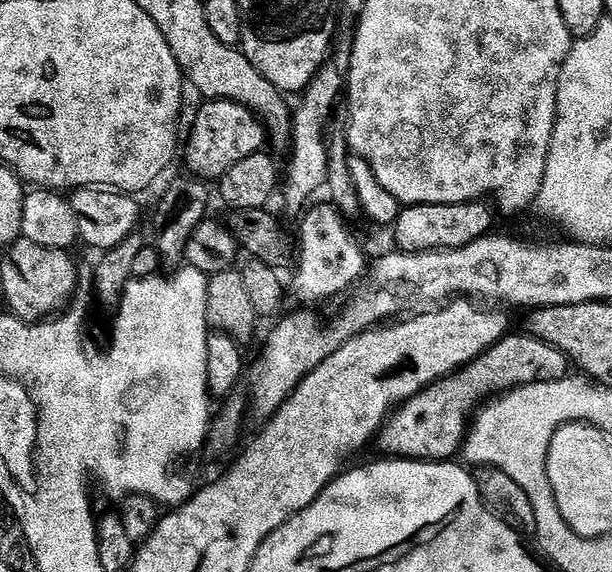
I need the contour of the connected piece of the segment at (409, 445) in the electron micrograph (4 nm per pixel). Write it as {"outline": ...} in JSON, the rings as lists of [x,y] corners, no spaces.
{"outline":[[[508,335],[502,341],[498,341],[491,349],[487,349],[475,361],[463,366],[458,372],[449,377],[442,377],[427,389],[422,389],[416,397],[410,397],[402,405],[398,406],[388,416],[384,426],[377,434],[377,445],[384,449],[384,454],[395,459],[414,459],[417,461],[447,461],[460,452],[465,444],[465,438],[469,432],[469,419],[467,415],[471,408],[474,410],[482,397],[490,398],[492,395],[502,395],[511,392],[512,389],[520,389],[521,386],[533,384],[535,381],[555,381],[568,376],[569,362],[560,349],[538,341],[536,337],[522,335],[514,337]]]}

